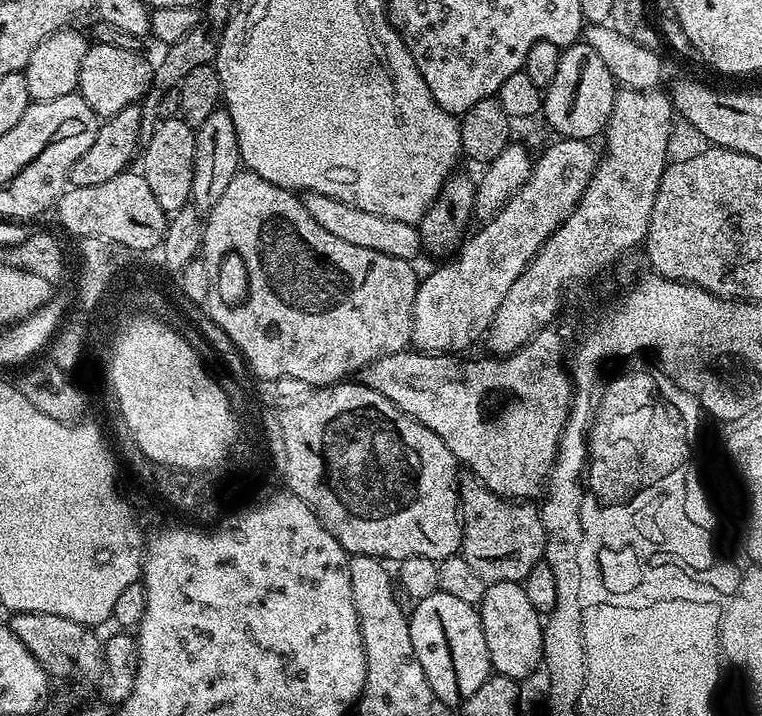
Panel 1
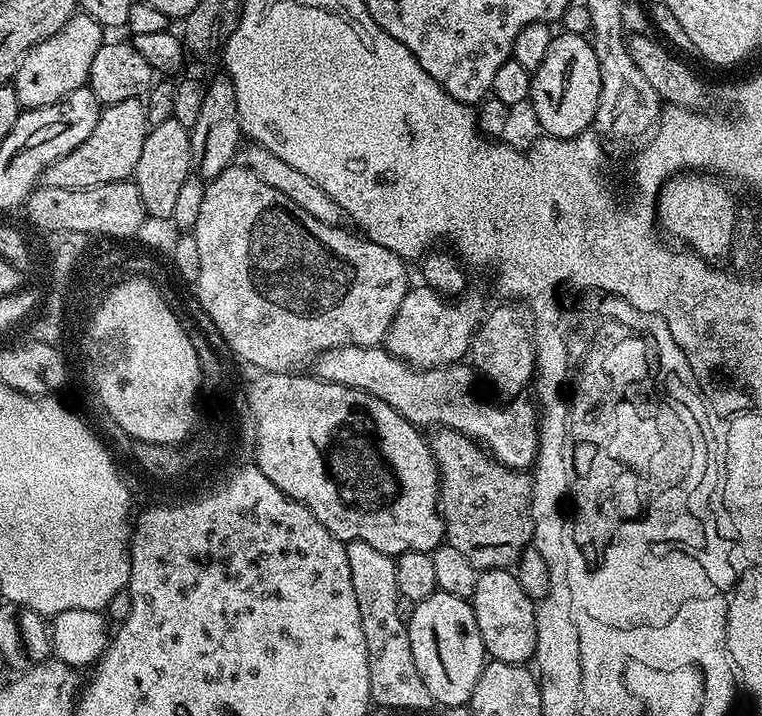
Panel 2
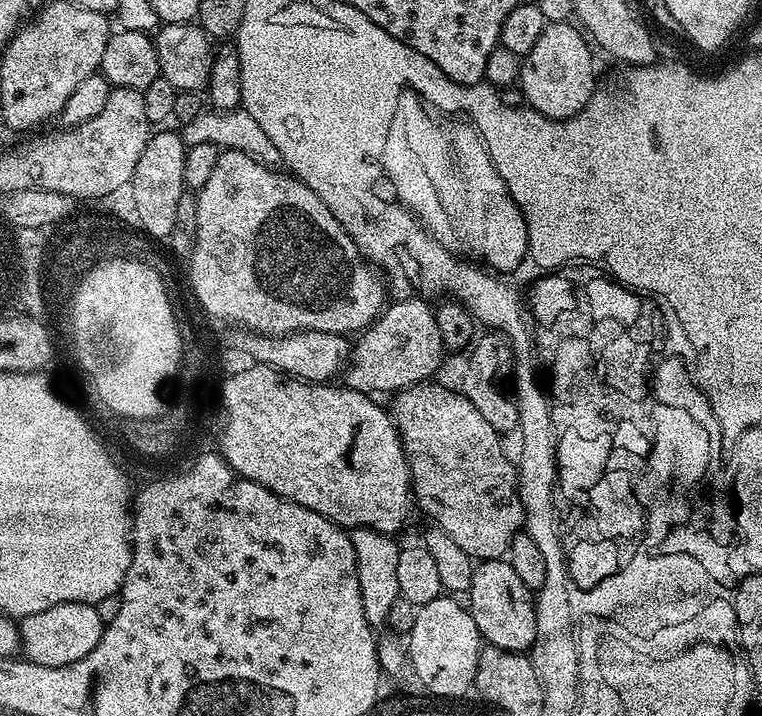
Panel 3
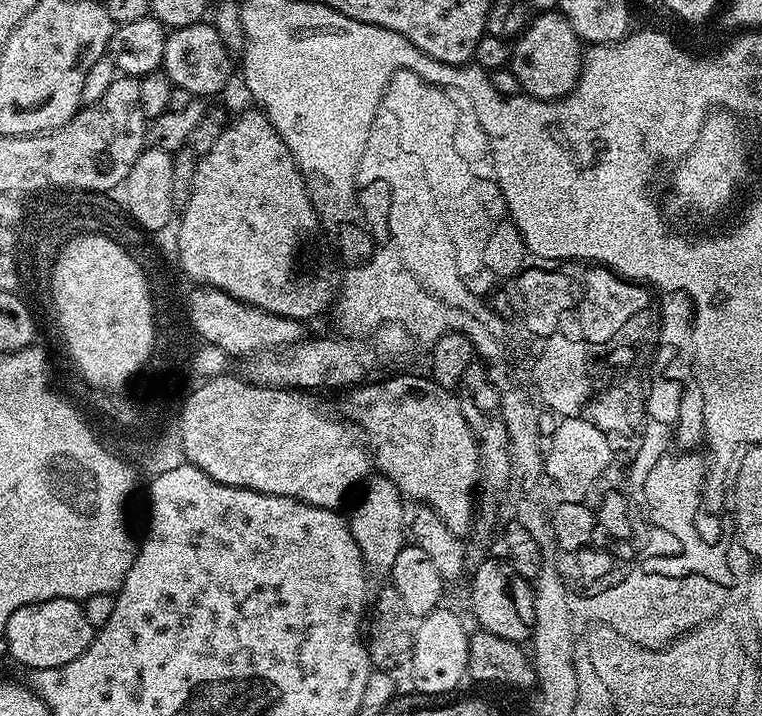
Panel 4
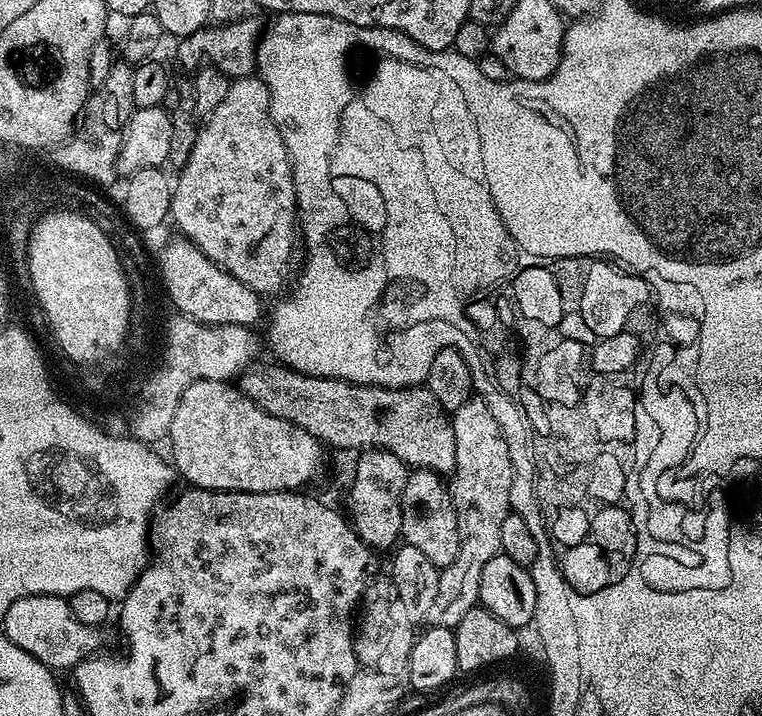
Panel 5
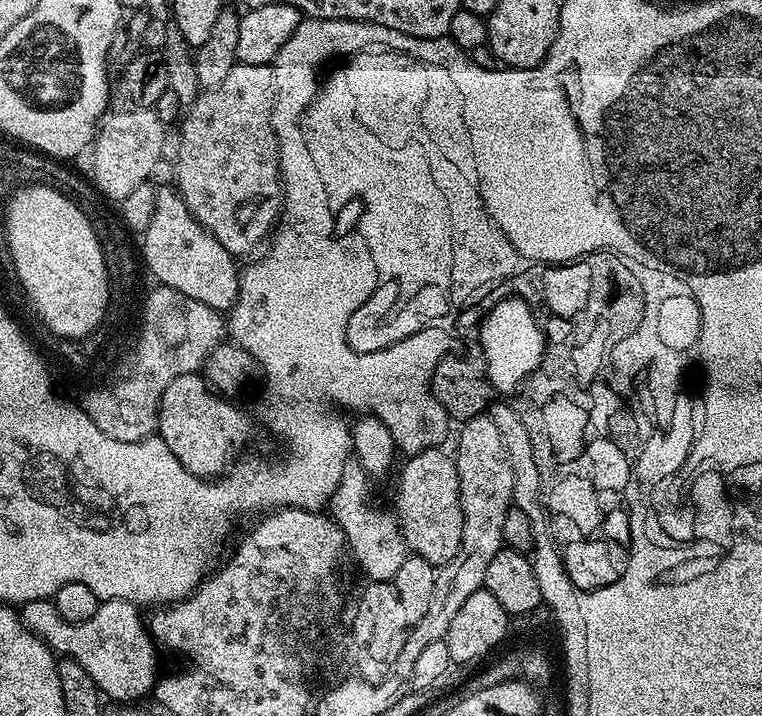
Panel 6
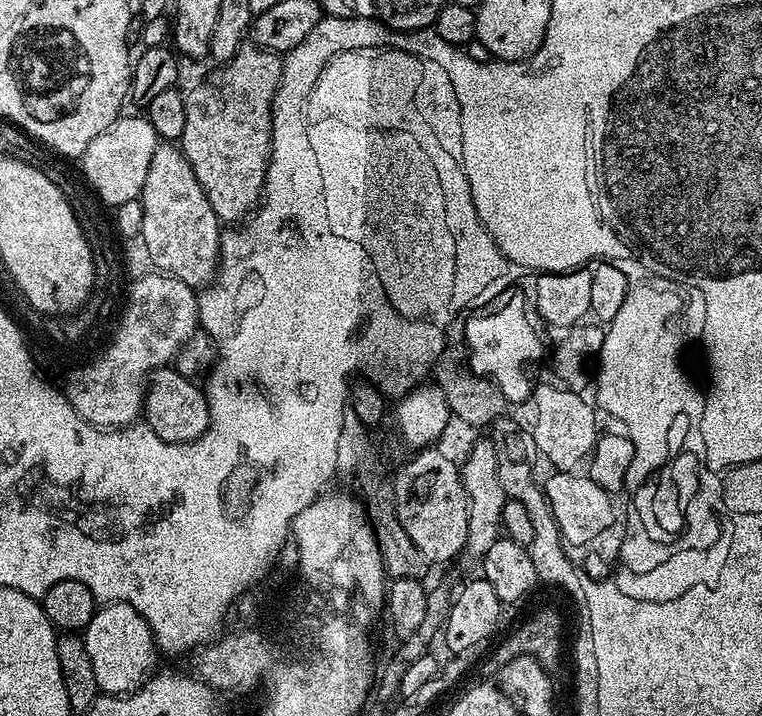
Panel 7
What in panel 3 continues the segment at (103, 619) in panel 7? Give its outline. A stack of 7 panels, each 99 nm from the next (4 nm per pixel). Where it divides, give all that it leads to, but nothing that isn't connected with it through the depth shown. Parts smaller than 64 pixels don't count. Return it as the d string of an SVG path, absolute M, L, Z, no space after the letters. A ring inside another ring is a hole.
M62 602L38 614L30 614L19 621L20 647L23 655L38 666L66 666L78 662L98 646L106 625L98 618L94 604L82 602Z

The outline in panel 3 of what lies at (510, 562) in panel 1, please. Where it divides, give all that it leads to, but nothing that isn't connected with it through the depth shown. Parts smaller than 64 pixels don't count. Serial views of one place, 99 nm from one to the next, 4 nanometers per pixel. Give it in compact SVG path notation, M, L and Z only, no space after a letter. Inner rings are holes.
M421 382L412 384L395 393L396 400L390 407L390 416L396 425L396 433L400 436L400 445L404 448L404 453L408 459L408 469L412 475L412 495L415 503L432 519L431 523L435 527L441 528L446 534L450 534L450 538L454 538L454 542L458 542L458 546L462 546L462 550L466 550L466 554L472 557L473 561L481 560L499 560L507 557L508 547L512 539L520 533L524 527L524 507L520 501L520 490L518 487L518 468L510 457L504 453L504 444L501 433L494 430L494 426L490 426L490 422L486 422L486 418L482 418L482 414L478 414L478 410L474 410L474 406L463 392L455 387L443 388L440 384L432 384L436 382Z

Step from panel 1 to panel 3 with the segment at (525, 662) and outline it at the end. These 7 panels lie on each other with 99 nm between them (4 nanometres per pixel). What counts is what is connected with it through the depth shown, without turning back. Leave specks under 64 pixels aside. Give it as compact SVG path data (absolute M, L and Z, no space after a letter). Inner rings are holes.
M507 559L499 560L481 560L474 567L474 578L470 582L466 593L466 607L474 618L474 626L478 626L481 641L485 645L511 652L527 653L534 642L536 633L536 602L533 589L518 578L518 573L514 566L508 564Z

